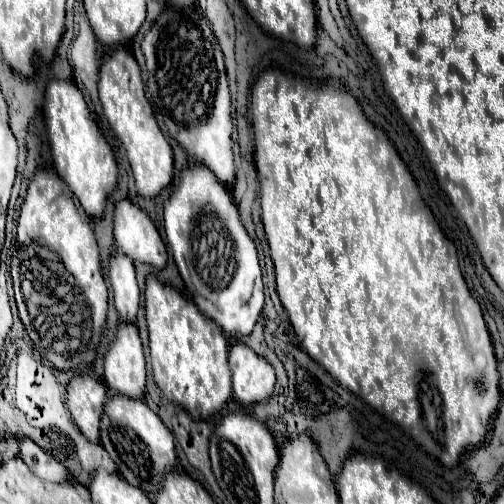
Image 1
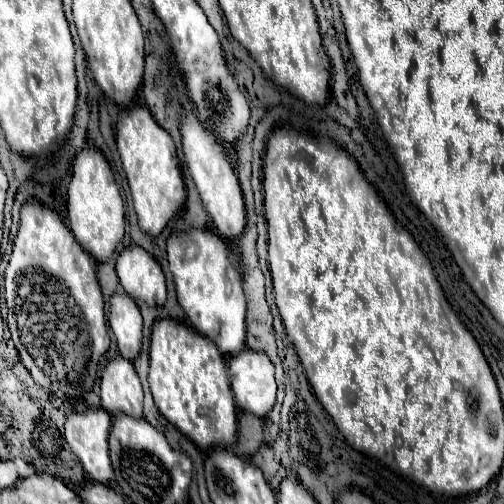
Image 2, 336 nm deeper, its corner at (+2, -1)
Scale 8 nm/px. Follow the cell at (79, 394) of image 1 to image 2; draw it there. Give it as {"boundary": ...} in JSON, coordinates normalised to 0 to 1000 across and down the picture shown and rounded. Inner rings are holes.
{"boundary":[[[171,812],[163,819],[139,819],[127,851],[127,867],[159,911],[175,950],[214,958],[222,950],[222,923],[214,907],[214,815]]]}

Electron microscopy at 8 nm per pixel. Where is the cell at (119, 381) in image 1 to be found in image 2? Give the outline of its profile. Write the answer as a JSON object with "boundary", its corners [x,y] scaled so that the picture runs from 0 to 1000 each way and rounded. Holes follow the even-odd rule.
{"boundary":[[[238,704],[218,712],[202,736],[202,808],[214,819],[250,819],[258,827],[282,827],[282,792],[286,776],[266,736],[262,716],[242,712]]]}

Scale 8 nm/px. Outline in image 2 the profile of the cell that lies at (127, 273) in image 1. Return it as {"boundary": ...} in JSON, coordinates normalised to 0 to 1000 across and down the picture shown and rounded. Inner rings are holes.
{"boundary":[[[230,581],[218,593],[218,653],[246,712],[270,712],[282,688],[282,625],[254,581]]]}

